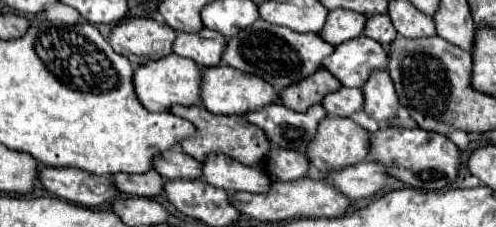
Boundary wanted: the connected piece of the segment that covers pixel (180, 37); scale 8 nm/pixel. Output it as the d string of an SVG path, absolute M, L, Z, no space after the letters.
M203 28L201 32L177 32L173 52L183 58L191 58L199 66L219 66L225 38L219 32Z

